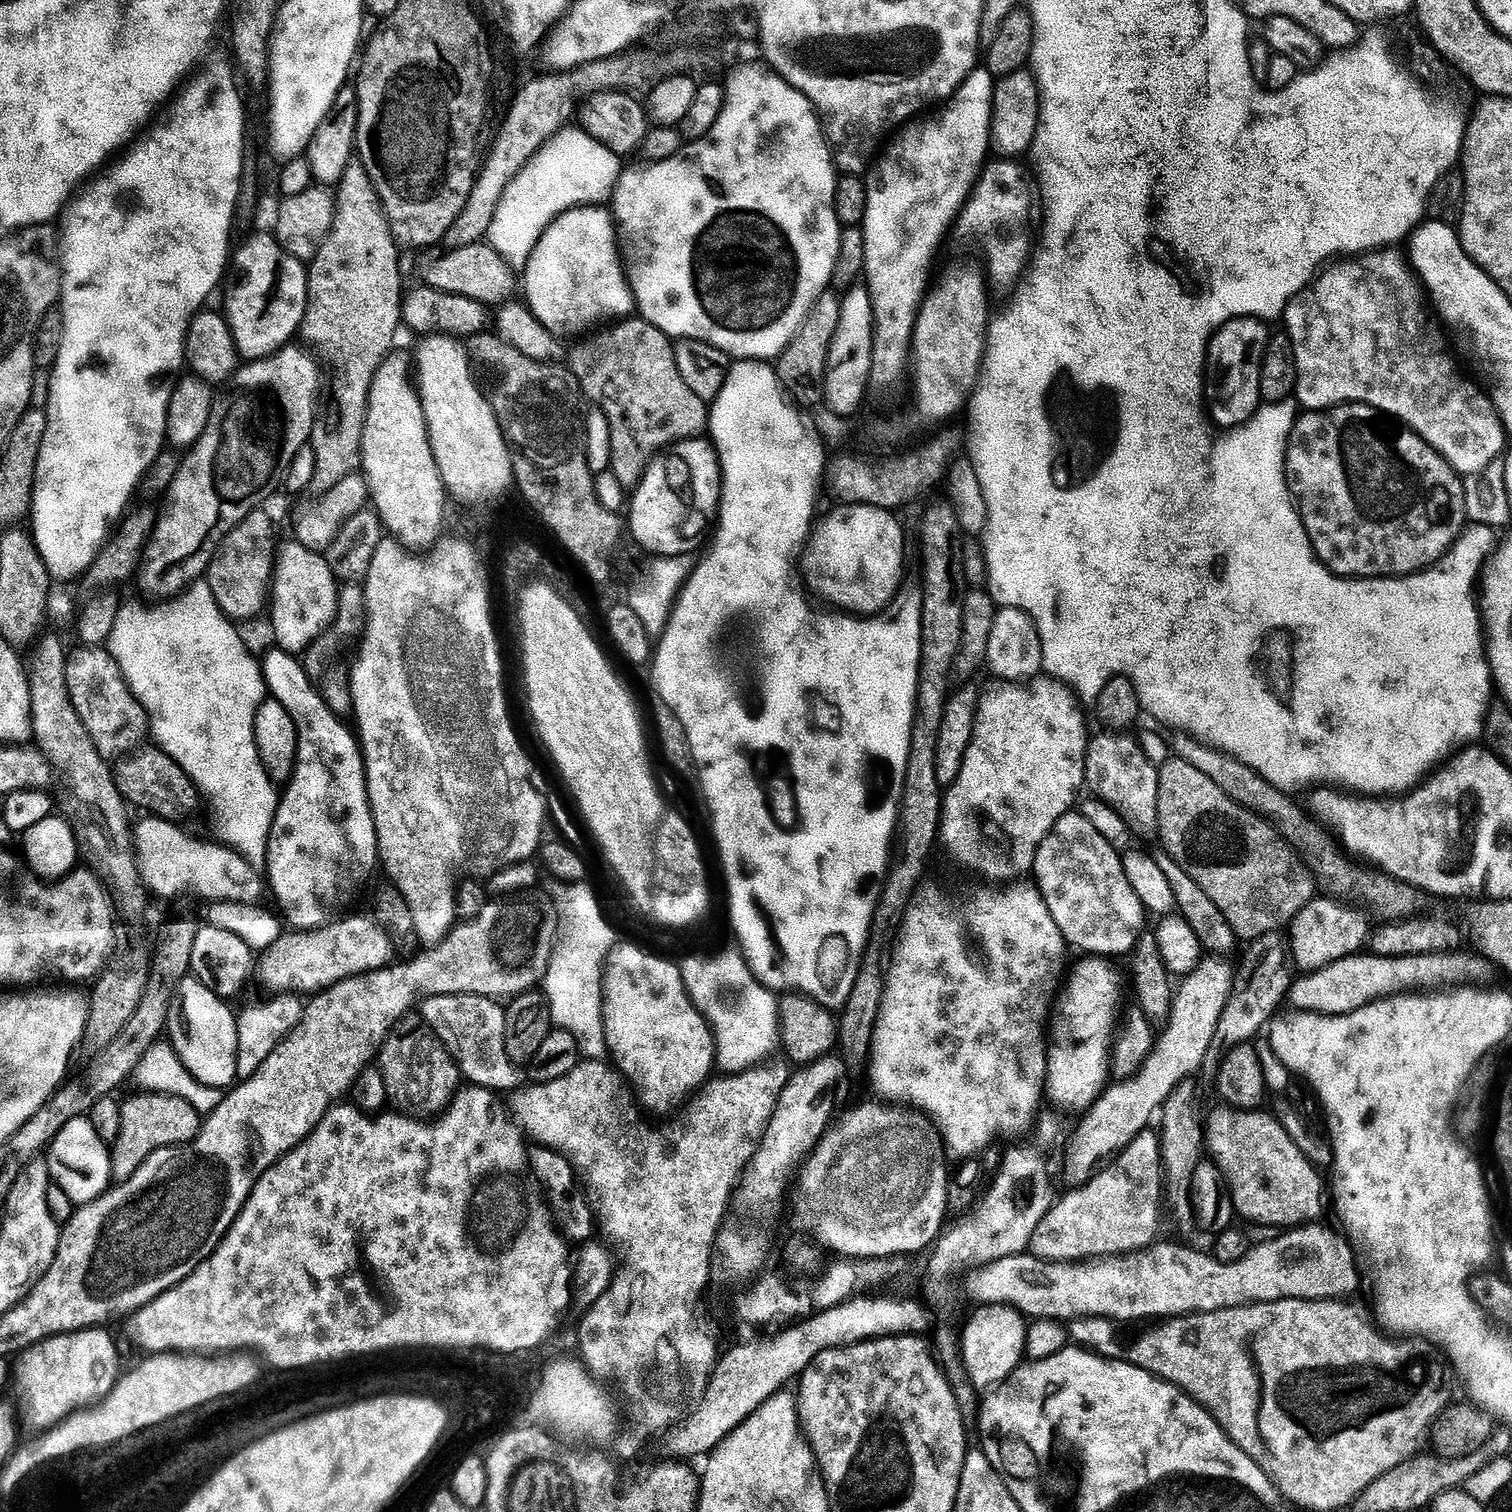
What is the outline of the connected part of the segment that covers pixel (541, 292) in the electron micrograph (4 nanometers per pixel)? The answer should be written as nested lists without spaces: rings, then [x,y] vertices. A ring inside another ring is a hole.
[[[579,206],[557,216],[541,235],[528,264],[522,269],[523,292],[528,298],[526,306],[534,318],[538,318],[546,330],[561,338],[584,331],[587,333],[605,322],[619,322],[631,317],[634,312],[632,287],[624,271],[613,213],[604,206]]]

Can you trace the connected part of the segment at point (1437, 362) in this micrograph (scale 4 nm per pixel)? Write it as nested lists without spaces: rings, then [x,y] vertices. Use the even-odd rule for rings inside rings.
[[[1384,256],[1384,260],[1380,260],[1380,268],[1368,268],[1368,276],[1372,276],[1372,280],[1384,280],[1384,288],[1388,288],[1388,292],[1384,292],[1384,296],[1352,296],[1352,292],[1356,292],[1356,288],[1352,288],[1352,284],[1336,284],[1336,272],[1332,272],[1332,276],[1324,276],[1324,280],[1320,280],[1320,284],[1316,284],[1316,288],[1310,290],[1304,288],[1299,295],[1293,296],[1288,301],[1288,306],[1284,309],[1282,323],[1284,323],[1285,330],[1288,331],[1286,340],[1292,345],[1292,357],[1296,363],[1295,403],[1304,410],[1323,410],[1346,403],[1369,404],[1371,408],[1376,408],[1385,416],[1391,416],[1393,420],[1399,420],[1401,424],[1418,433],[1438,455],[1446,458],[1446,462],[1456,472],[1461,474],[1482,473],[1490,462],[1500,458],[1505,451],[1503,448],[1506,429],[1504,423],[1500,421],[1496,407],[1492,404],[1491,395],[1485,389],[1483,392],[1474,381],[1467,380],[1456,369],[1455,358],[1450,353],[1444,352],[1443,334],[1434,325],[1428,324],[1429,305],[1426,303],[1422,284],[1412,284],[1412,280],[1404,280],[1404,268],[1400,268],[1400,260],[1396,260],[1396,256]]]

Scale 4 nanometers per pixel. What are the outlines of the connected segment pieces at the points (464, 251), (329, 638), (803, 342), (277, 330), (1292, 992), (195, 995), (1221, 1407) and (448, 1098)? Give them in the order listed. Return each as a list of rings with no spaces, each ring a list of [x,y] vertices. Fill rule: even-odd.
[[[488,242],[454,248],[443,253],[445,256],[433,266],[428,272],[427,287],[436,288],[439,292],[450,294],[462,294],[466,298],[474,298],[480,304],[489,306],[503,306],[513,299],[512,296],[518,292],[518,272],[512,268],[498,250]]]
[[[345,583],[340,590],[338,598],[338,610],[336,620],[331,626],[330,634],[325,634],[303,653],[302,663],[309,679],[318,689],[320,696],[328,704],[328,707],[337,714],[352,712],[352,690],[350,687],[350,668],[346,663],[340,664],[340,652],[348,648],[348,643],[352,639],[363,633],[366,623],[366,613],[364,611],[364,590],[360,584]]]
[[[825,294],[812,305],[796,336],[784,347],[784,351],[774,364],[776,376],[785,393],[790,394],[797,405],[812,404],[815,400],[820,402],[825,399],[824,383],[826,373],[829,371],[828,352],[831,350],[832,340],[836,337],[842,319],[841,301],[834,300],[830,296]]]
[[[252,234],[252,237],[250,237],[249,240],[246,241],[245,244],[237,250],[237,252],[235,249],[234,255],[231,257],[230,264],[234,269],[234,271],[231,273],[231,276],[233,275],[233,284],[228,288],[228,297],[226,297],[224,300],[225,309],[223,308],[223,311],[226,313],[226,319],[228,325],[230,326],[230,330],[232,331],[234,342],[236,343],[236,351],[239,352],[241,357],[243,357],[243,359],[248,362],[264,360],[268,356],[275,355],[275,353],[280,351],[280,349],[285,345],[291,345],[294,340],[294,338],[292,338],[292,335],[295,337],[300,331],[300,325],[303,324],[304,315],[306,314],[306,310],[308,309],[308,269],[306,267],[305,261],[291,256],[290,253],[284,250],[279,242],[277,242],[274,235],[261,234]]]
[[[1357,954],[1345,959],[1338,959],[1313,973],[1301,975],[1296,984],[1288,992],[1290,1002],[1294,1002],[1299,1011],[1315,1012],[1321,1015],[1340,1016],[1343,1013],[1352,1013],[1362,1009],[1375,1000],[1387,999],[1392,996],[1392,968],[1384,964],[1384,957],[1373,954]]]
[[[188,974],[180,981],[178,1008],[184,1015],[184,1032],[174,1041],[174,1049],[193,1078],[208,1088],[228,1090],[237,1083],[236,1055],[238,1054],[237,1013],[227,999],[211,992],[195,975]]]
[[[1217,1307],[1215,1310],[1209,1310],[1207,1312],[1193,1312],[1190,1316],[1178,1316],[1175,1318],[1165,1319],[1163,1322],[1157,1323],[1155,1326],[1157,1328],[1152,1328],[1149,1330],[1145,1336],[1140,1336],[1132,1345],[1128,1348],[1128,1355],[1126,1355],[1126,1360],[1135,1367],[1140,1367],[1142,1370],[1151,1372],[1154,1376],[1159,1376],[1161,1380],[1168,1381],[1169,1384],[1177,1384],[1184,1392],[1187,1392],[1197,1404],[1203,1405],[1203,1408],[1209,1412],[1212,1417],[1218,1422],[1218,1426],[1225,1432],[1229,1439],[1233,1441],[1241,1450],[1248,1456],[1253,1458],[1260,1458],[1260,1455],[1263,1457],[1266,1452],[1266,1447],[1264,1445],[1264,1439],[1260,1437],[1260,1382],[1234,1382],[1234,1368],[1236,1364],[1244,1366],[1246,1362],[1251,1362],[1254,1359],[1253,1349],[1250,1347],[1250,1338],[1248,1342],[1248,1320],[1246,1317],[1245,1309],[1243,1308],[1221,1308]],[[1236,1400],[1238,1400],[1238,1406],[1240,1404],[1246,1404],[1250,1402],[1250,1408],[1236,1408]]]
[[[420,1014],[405,1015],[386,1037],[379,1050],[378,1073],[385,1080],[389,1101],[396,1103],[395,1109],[420,1120],[430,1120],[446,1112],[462,1088],[462,1073],[455,1057]]]

